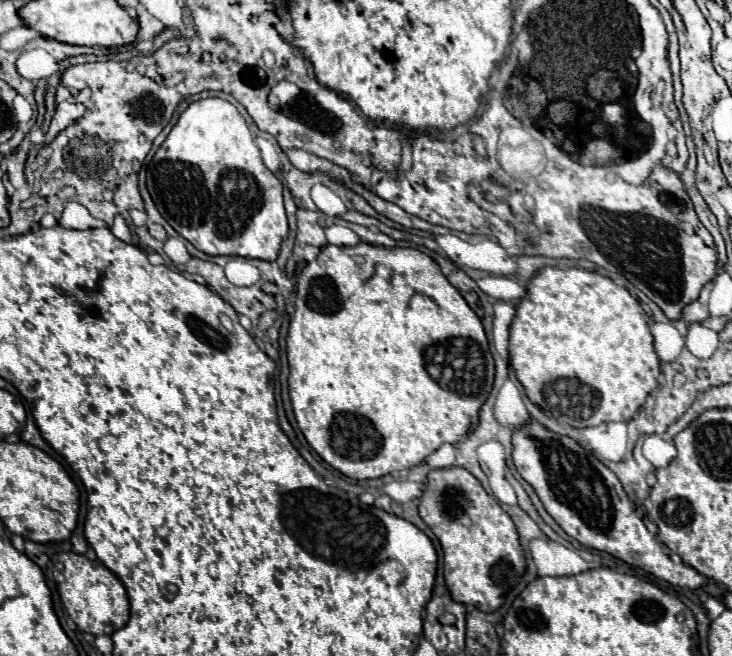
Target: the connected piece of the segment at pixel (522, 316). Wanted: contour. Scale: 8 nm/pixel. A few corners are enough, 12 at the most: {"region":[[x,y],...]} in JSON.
{"region":[[544,267],[510,325],[528,399],[568,427],[658,387],[654,319],[610,277]]}

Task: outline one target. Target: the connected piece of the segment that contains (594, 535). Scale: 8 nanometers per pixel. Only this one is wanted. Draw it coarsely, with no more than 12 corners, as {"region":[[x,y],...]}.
{"region":[[530,417],[512,461],[580,545],[672,585],[672,563],[614,471]]}

